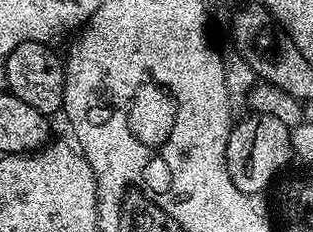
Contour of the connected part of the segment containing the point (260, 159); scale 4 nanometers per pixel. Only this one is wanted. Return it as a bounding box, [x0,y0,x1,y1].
[227,112,291,195]

